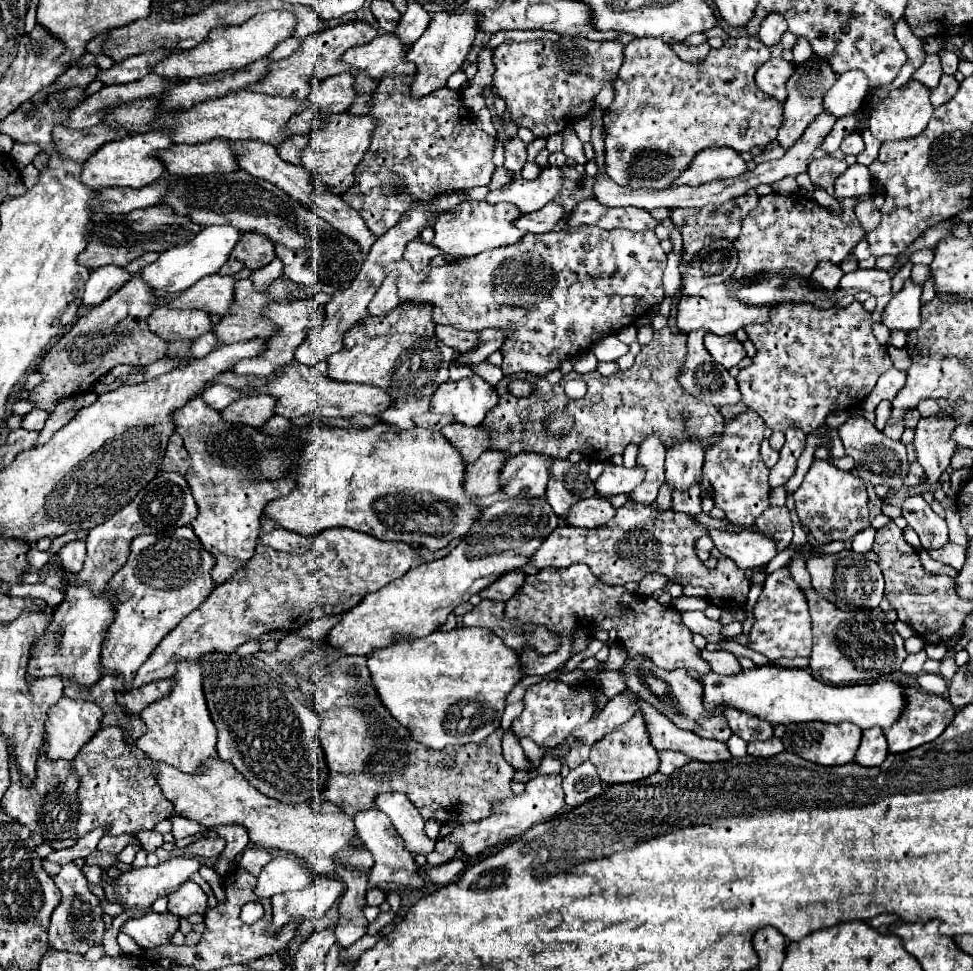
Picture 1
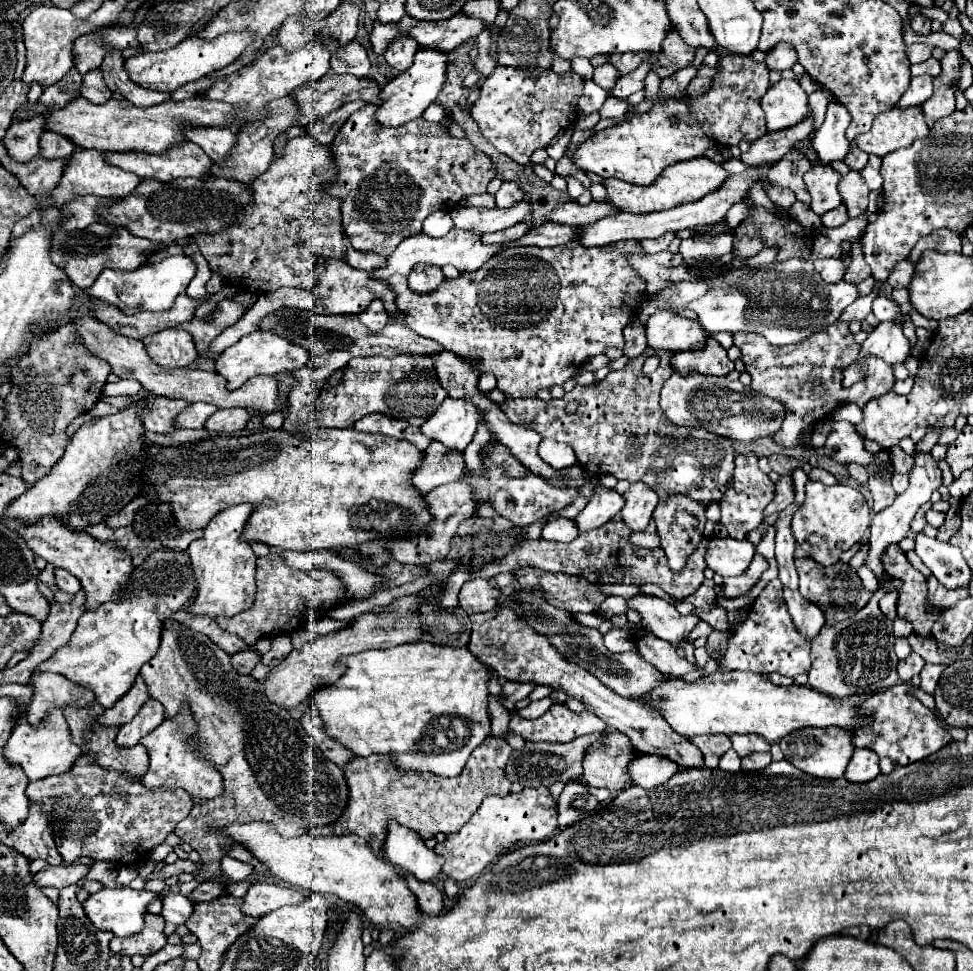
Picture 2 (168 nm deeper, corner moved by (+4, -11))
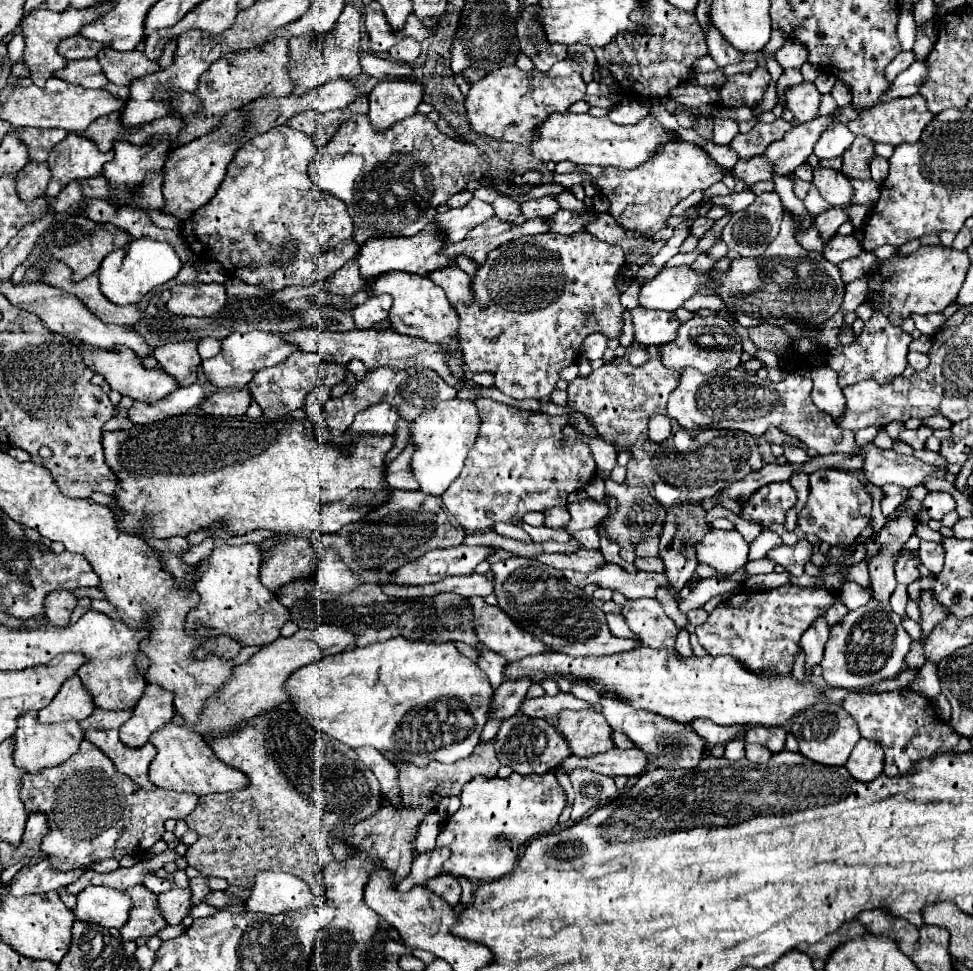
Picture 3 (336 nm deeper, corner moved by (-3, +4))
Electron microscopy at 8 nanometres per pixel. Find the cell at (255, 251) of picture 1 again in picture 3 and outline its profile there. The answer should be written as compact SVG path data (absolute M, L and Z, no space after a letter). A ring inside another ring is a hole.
M278 126L266 134L254 136L236 154L236 162L228 166L224 184L220 184L214 198L182 222L180 232L190 250L202 260L220 262L230 274L238 276L246 284L272 290L320 284L332 272L342 268L356 256L360 246L354 242L352 218L348 216L346 204L328 192L320 192L308 176L308 164L312 162L314 152L312 136L290 126Z

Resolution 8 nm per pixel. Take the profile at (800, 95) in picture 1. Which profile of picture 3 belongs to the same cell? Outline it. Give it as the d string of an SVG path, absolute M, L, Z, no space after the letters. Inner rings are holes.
M782 118L774 120L772 124L758 122L750 132L736 134L736 138L730 142L730 148L734 148L740 158L752 158L752 156L764 152L764 148L770 142L782 140L784 134L792 130L792 126L794 126L792 122L786 122Z

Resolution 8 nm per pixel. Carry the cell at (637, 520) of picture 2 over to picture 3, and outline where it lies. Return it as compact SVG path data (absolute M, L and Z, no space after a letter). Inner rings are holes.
M612 478L606 480L606 494L614 496L620 506L618 506L616 516L604 522L604 528L606 528L608 536L614 538L614 540L622 546L620 556L622 556L626 562L632 564L632 562L634 562L634 550L632 550L630 546L632 546L634 542L646 538L646 536L656 536L656 534L660 534L662 524L664 524L666 510L664 510L664 506L662 506L656 498L652 498L652 496L648 494L648 490L632 488L632 486L628 486L628 484L618 484L618 482L614 482Z

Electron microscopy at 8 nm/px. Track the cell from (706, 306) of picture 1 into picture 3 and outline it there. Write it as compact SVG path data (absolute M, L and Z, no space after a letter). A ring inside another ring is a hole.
M634 308L632 310L634 320L634 338L636 342L642 342L646 346L650 344L666 344L676 340L680 320L674 312L666 310L652 310L652 308Z

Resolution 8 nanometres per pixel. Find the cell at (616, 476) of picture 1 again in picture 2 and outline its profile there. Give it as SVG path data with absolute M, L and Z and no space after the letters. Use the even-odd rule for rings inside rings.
M597 487L593 497L589 499L589 503L585 505L585 509L573 519L577 523L577 529L581 533L603 527L607 521L611 521L625 505L623 495L619 495L613 489L605 489L605 487Z

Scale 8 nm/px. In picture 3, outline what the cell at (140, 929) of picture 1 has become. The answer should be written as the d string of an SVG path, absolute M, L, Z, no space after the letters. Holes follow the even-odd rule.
M142 884L126 890L132 900L136 900L136 908L132 908L128 922L120 928L124 940L138 940L142 936L154 936L162 928L166 928L166 920L158 912L158 896L144 888Z

